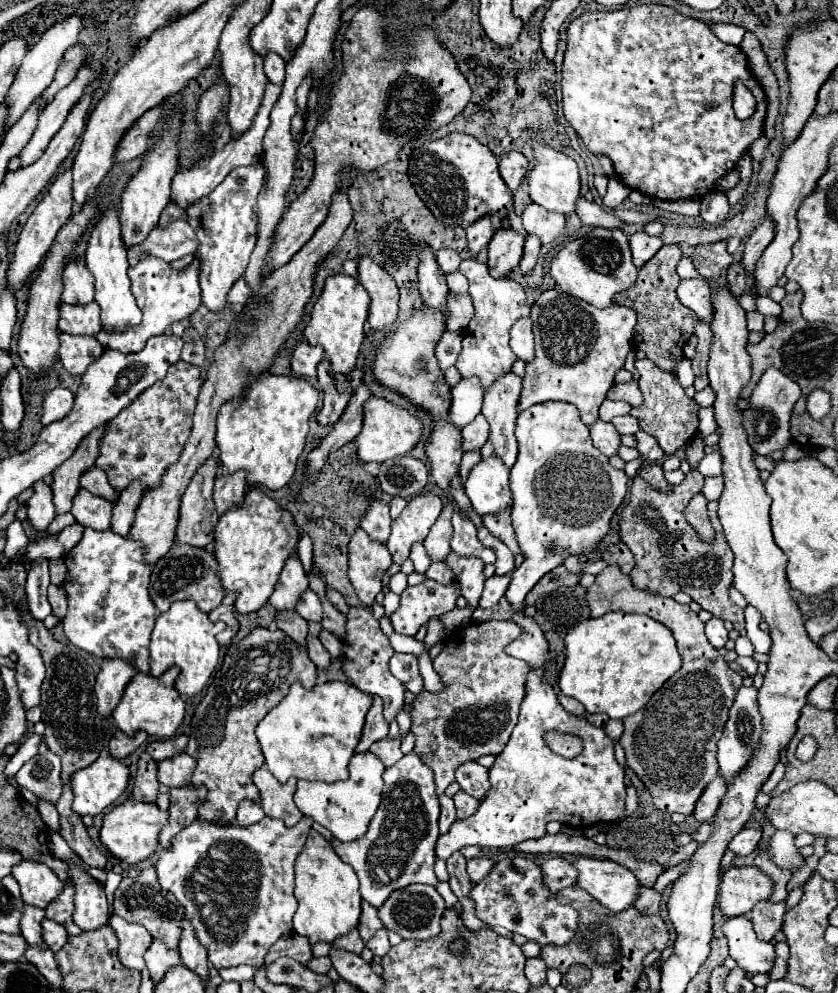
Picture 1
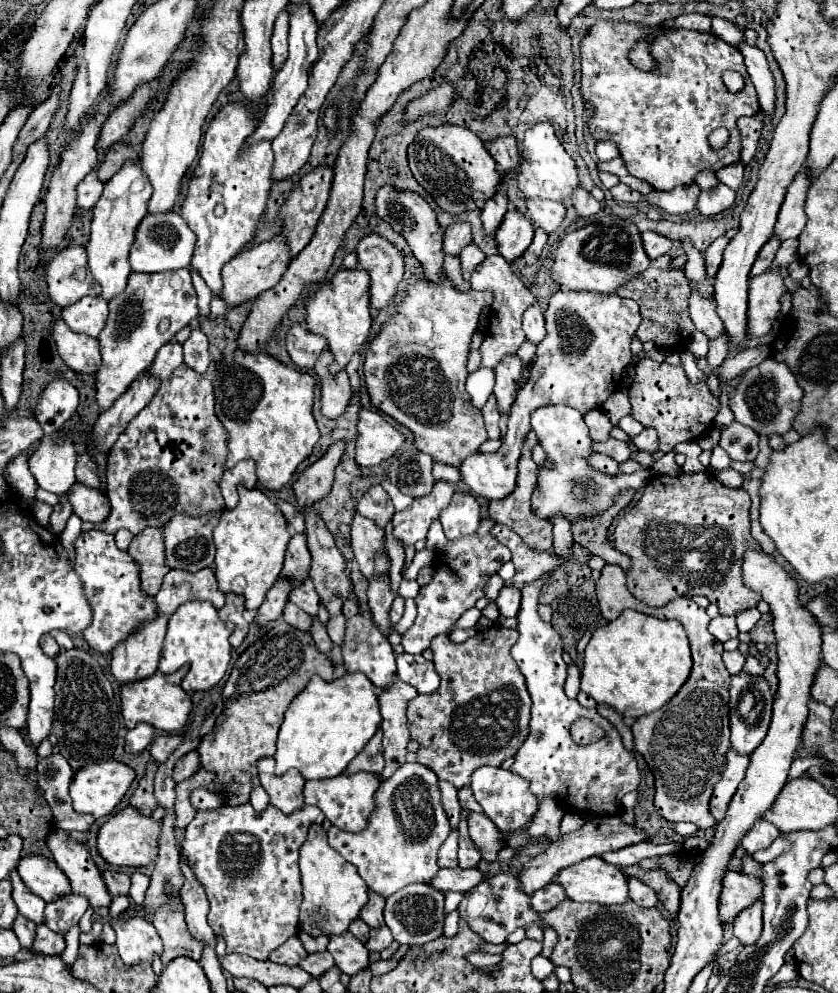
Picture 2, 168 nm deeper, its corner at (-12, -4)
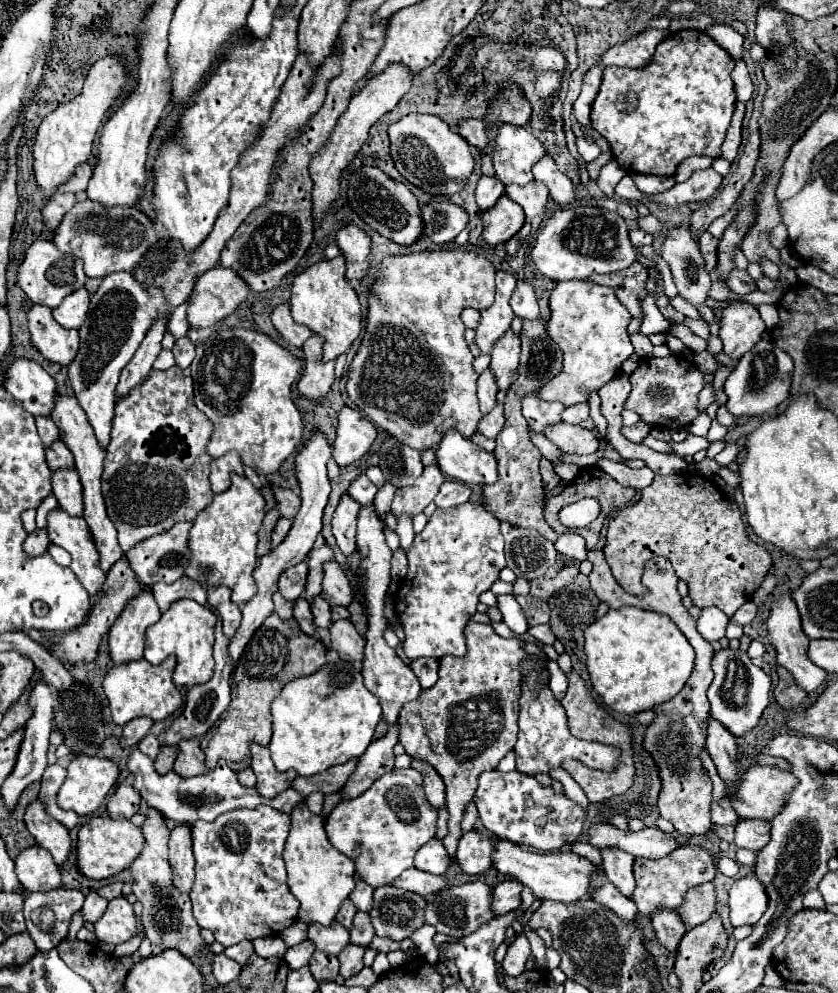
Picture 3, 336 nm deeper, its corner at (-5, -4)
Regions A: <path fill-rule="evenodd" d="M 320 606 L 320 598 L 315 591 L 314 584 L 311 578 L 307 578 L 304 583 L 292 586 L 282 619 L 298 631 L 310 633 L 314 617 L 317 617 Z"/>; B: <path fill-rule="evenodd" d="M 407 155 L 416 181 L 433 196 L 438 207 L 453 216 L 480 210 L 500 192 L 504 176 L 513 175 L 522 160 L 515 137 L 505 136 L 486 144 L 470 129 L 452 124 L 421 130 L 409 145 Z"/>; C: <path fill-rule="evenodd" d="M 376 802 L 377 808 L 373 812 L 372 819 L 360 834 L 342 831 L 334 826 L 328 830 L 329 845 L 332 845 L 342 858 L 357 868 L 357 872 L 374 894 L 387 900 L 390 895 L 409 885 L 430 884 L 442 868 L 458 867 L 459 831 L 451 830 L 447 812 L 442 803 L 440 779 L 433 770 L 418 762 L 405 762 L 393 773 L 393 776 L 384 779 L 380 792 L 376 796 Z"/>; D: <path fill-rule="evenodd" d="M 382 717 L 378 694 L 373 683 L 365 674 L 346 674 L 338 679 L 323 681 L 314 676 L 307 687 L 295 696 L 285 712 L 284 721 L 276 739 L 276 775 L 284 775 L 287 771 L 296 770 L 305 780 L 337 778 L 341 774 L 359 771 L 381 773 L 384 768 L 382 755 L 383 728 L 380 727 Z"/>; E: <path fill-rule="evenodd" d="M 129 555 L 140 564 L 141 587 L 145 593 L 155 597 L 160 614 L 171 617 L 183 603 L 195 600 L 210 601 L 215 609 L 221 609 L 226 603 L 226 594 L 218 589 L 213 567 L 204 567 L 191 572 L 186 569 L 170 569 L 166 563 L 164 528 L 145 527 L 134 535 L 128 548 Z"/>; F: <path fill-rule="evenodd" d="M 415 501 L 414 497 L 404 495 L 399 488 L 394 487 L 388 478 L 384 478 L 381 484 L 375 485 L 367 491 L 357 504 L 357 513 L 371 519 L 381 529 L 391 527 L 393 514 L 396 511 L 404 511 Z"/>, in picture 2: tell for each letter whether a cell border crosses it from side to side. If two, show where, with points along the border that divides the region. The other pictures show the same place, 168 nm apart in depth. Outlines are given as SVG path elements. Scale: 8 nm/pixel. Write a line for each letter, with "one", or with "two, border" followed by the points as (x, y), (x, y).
A: two, border (288, 602), (296, 604), (313, 618)
B: two, border (486, 144), (485, 146), (496, 166), (505, 174)
C: two, border (452, 830), (444, 839), (437, 852), (437, 864), (441, 868)
D: two, border (379, 725), (360, 752), (346, 766), (343, 771), (344, 773)
E: two, border (170, 569), (162, 578), (160, 587), (154, 596)
F: two, border (379, 484), (390, 497), (390, 501), (396, 510)

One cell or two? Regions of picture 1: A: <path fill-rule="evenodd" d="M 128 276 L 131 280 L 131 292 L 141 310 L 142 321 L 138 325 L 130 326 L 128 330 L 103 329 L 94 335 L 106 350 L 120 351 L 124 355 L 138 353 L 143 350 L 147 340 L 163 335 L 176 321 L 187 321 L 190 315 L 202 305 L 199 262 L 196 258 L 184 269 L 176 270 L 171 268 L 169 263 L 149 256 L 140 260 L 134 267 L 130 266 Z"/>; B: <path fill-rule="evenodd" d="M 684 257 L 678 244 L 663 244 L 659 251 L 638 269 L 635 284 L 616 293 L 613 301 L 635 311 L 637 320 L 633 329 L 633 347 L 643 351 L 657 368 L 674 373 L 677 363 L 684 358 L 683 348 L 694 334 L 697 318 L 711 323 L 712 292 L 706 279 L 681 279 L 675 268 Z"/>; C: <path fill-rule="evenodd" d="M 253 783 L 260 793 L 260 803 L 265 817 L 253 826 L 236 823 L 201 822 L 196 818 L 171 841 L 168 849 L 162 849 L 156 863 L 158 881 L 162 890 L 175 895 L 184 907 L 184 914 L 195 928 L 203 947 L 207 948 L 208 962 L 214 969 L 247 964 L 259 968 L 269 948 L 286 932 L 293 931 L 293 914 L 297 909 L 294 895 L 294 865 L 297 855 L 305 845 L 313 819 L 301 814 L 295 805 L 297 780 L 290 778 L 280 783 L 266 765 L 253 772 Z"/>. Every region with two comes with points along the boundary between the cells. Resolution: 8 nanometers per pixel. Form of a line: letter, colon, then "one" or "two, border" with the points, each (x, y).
A: one
B: two, border (680, 278), (675, 290), (676, 295), (679, 301), (698, 317)
C: two, border (265, 815), (279, 818), (286, 826), (294, 825), (303, 815)

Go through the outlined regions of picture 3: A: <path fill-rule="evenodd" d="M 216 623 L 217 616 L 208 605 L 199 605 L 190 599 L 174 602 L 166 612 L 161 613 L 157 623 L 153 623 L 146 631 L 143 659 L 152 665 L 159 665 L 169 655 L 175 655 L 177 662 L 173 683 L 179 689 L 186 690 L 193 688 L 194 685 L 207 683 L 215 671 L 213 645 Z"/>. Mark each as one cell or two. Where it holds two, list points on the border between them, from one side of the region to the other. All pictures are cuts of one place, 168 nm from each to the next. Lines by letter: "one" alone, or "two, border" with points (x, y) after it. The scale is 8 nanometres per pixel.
A: one

